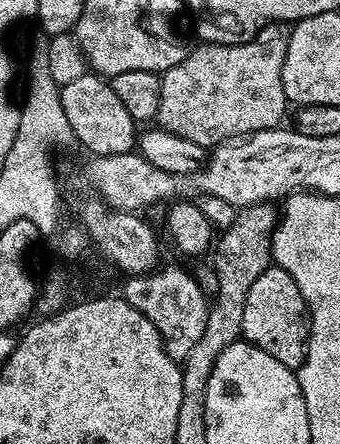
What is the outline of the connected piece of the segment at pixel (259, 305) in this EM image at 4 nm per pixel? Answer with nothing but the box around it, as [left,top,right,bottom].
[241,263,309,371]

